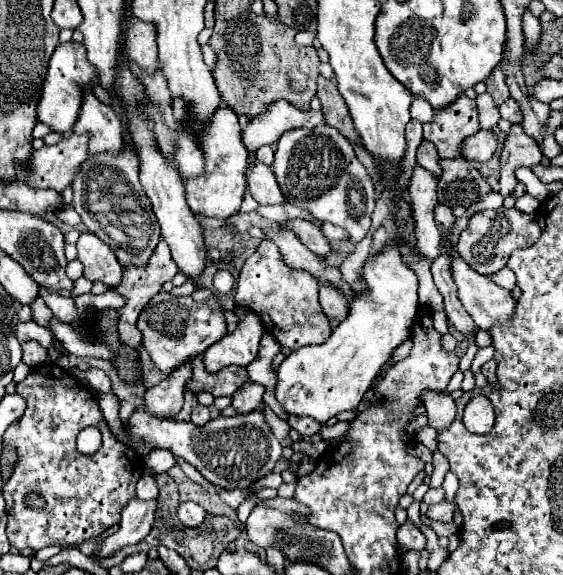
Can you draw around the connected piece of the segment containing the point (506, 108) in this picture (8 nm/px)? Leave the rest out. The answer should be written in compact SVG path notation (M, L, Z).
M508 98L508 100L500 106L500 116L502 116L504 120L512 122L512 124L518 124L518 122L522 120L522 110L520 110L520 106L518 106L512 98Z

